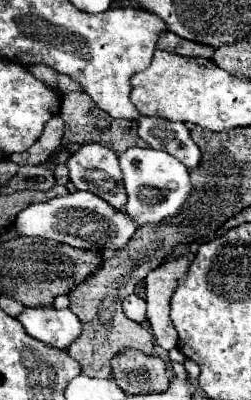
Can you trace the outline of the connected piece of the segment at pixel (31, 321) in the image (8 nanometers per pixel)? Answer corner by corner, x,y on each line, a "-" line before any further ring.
24,309
18,321
30,337
56,349
68,349
82,333
82,323
70,309

